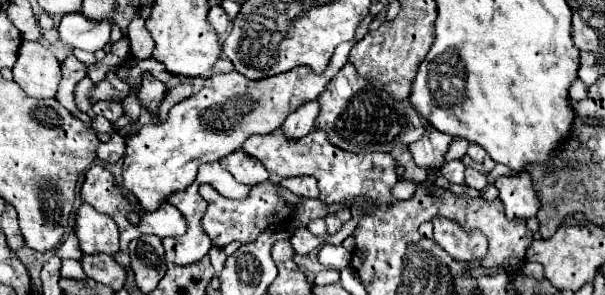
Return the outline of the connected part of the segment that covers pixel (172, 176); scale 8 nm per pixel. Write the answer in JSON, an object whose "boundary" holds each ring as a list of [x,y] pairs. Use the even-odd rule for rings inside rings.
{"boundary":[[[366,16],[360,28],[356,30],[354,40],[344,42],[336,48],[328,70],[324,74],[316,74],[312,68],[298,66],[280,76],[264,78],[264,80],[248,80],[236,70],[230,74],[210,76],[204,88],[182,100],[170,110],[166,122],[148,124],[140,128],[140,132],[126,138],[124,152],[124,188],[130,190],[144,210],[156,210],[168,196],[176,190],[188,188],[198,174],[198,166],[204,162],[216,162],[226,158],[228,154],[242,148],[244,140],[254,134],[270,134],[280,124],[302,106],[302,102],[314,100],[330,78],[346,64],[348,52],[356,42],[360,42],[372,24],[374,16]]]}

